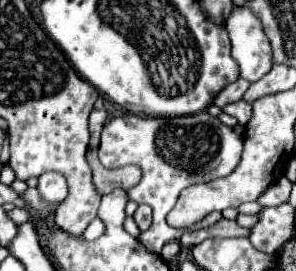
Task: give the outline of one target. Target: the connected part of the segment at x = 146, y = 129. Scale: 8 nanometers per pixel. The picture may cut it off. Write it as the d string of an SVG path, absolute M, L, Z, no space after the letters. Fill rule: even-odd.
M205 111L185 117L171 117L171 119L127 113L111 119L103 127L99 161L107 169L117 169L123 165L141 167L143 171L141 181L135 187L128 189L127 194L131 201L151 205L153 223L145 233L141 233L139 241L147 247L147 251L159 255L165 243L179 239L185 231L197 231L221 219L221 213L209 213L191 227L175 229L167 223L167 213L175 207L185 187L229 175L237 167L241 159L241 151L243 151L243 137L237 135L231 127L223 125L217 117L207 115Z

